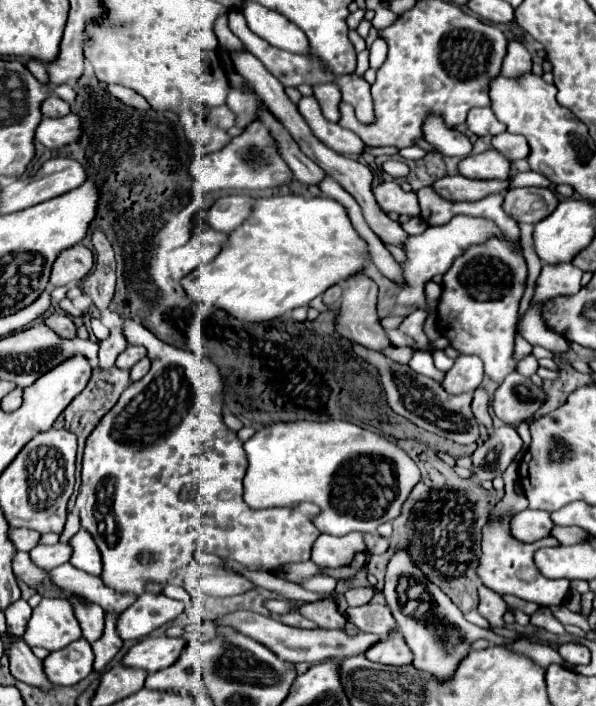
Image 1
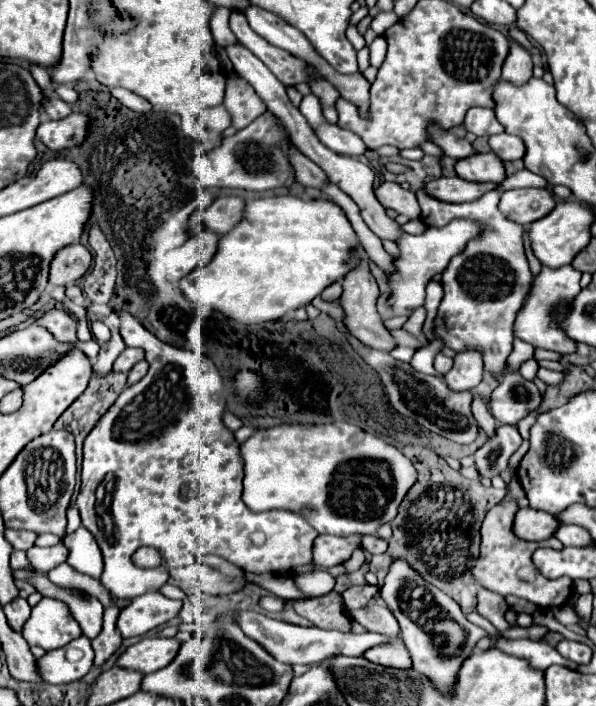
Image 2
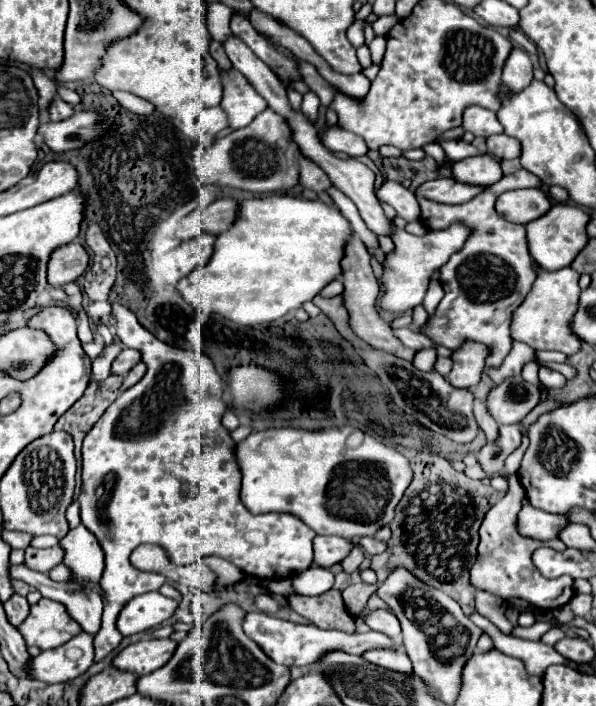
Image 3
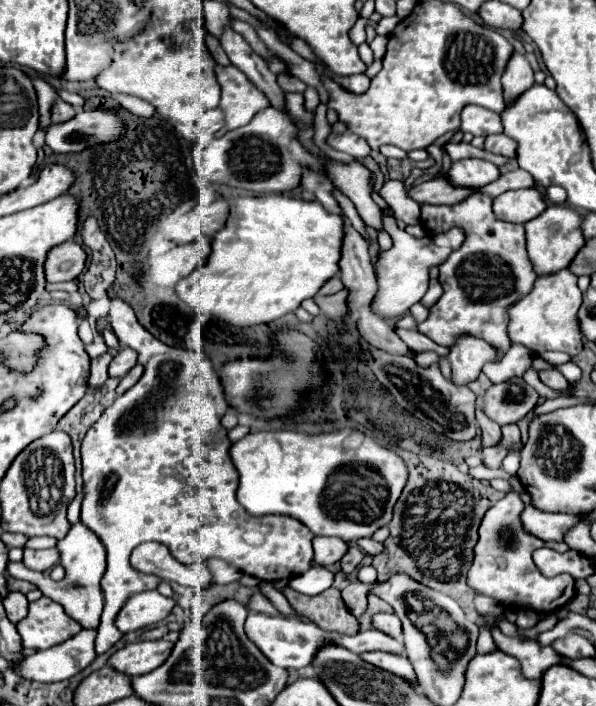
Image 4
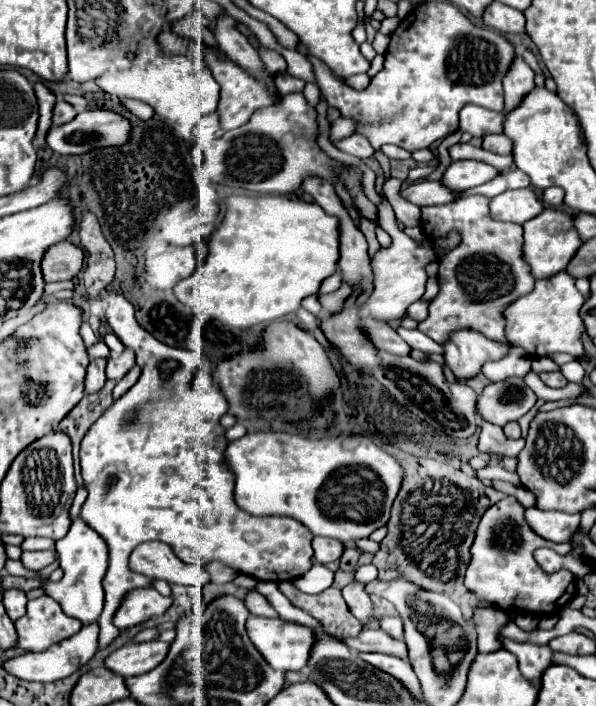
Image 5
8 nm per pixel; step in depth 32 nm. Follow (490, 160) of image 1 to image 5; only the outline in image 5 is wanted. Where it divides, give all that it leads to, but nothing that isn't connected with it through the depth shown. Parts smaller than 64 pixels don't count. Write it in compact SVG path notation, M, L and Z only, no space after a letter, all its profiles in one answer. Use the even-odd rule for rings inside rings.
M464 160L464 162L450 162L450 166L444 170L440 184L448 188L450 192L462 192L472 186L484 184L496 176L496 168L478 162L478 160Z

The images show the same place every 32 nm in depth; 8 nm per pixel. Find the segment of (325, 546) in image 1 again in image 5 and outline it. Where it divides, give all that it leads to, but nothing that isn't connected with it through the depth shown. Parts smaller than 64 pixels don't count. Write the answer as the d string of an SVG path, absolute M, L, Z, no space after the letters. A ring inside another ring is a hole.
M314 538L312 546L314 546L314 558L322 558L322 564L338 560L344 552L342 542L332 538Z

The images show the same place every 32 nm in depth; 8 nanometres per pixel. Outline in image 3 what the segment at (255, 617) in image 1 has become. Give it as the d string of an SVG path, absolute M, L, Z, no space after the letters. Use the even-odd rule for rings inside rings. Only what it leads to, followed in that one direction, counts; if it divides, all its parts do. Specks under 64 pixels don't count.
M256 610L246 612L244 632L260 648L264 648L264 652L270 656L270 660L274 660L276 664L288 666L288 668L308 666L328 650L344 650L344 652L360 656L366 650L374 650L374 648L384 648L384 650L398 650L400 648L392 638L388 638L386 634L376 632L376 630L368 630L364 634L344 634L344 632L338 632L338 630L320 630L314 624L296 624L296 622L282 620L282 618L276 618L276 616L268 616L268 614L256 612Z

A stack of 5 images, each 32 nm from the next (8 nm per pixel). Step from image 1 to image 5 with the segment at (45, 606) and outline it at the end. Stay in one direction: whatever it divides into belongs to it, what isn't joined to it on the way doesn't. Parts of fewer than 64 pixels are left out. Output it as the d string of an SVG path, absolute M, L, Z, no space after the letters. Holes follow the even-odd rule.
M50 596L28 600L26 614L14 622L18 640L16 648L24 652L44 652L52 644L70 638L82 628L82 622L62 612Z

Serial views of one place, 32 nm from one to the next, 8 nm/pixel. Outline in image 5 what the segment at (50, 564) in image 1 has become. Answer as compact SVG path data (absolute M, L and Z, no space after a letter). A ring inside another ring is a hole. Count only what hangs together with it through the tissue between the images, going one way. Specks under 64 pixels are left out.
M44 550L44 552L22 552L22 558L20 558L20 560L22 560L24 568L38 572L40 568L44 568L44 566L48 566L50 562L56 560L56 552L54 552L54 550Z

